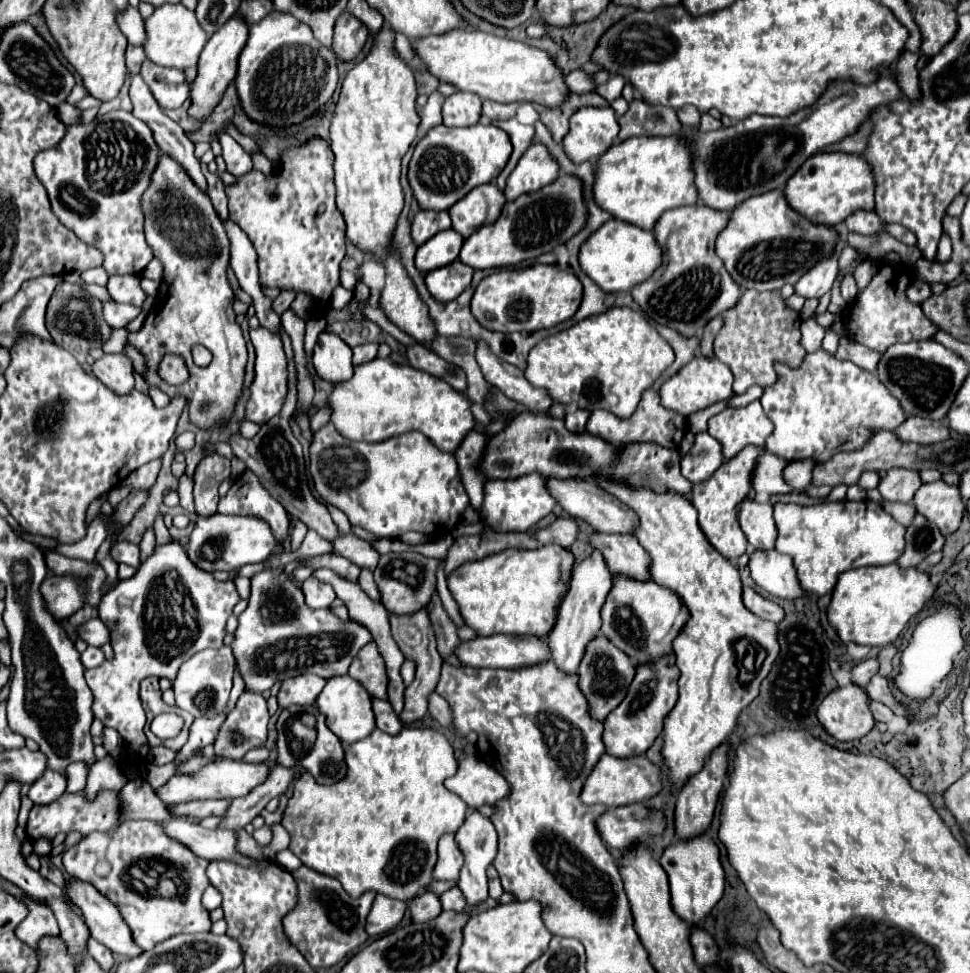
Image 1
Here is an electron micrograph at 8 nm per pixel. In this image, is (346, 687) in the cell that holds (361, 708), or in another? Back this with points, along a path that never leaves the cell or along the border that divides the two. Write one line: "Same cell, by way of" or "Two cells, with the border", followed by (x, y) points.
Same cell, by way of (351, 698)

